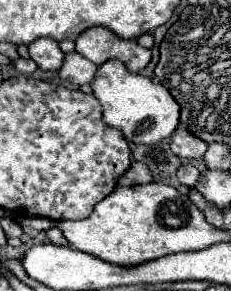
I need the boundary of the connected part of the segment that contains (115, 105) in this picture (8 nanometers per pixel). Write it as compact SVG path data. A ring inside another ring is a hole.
M119 60L101 64L93 82L93 94L103 106L103 122L123 132L127 142L153 146L167 140L179 124L179 104L171 98L169 90L141 74L133 74Z

